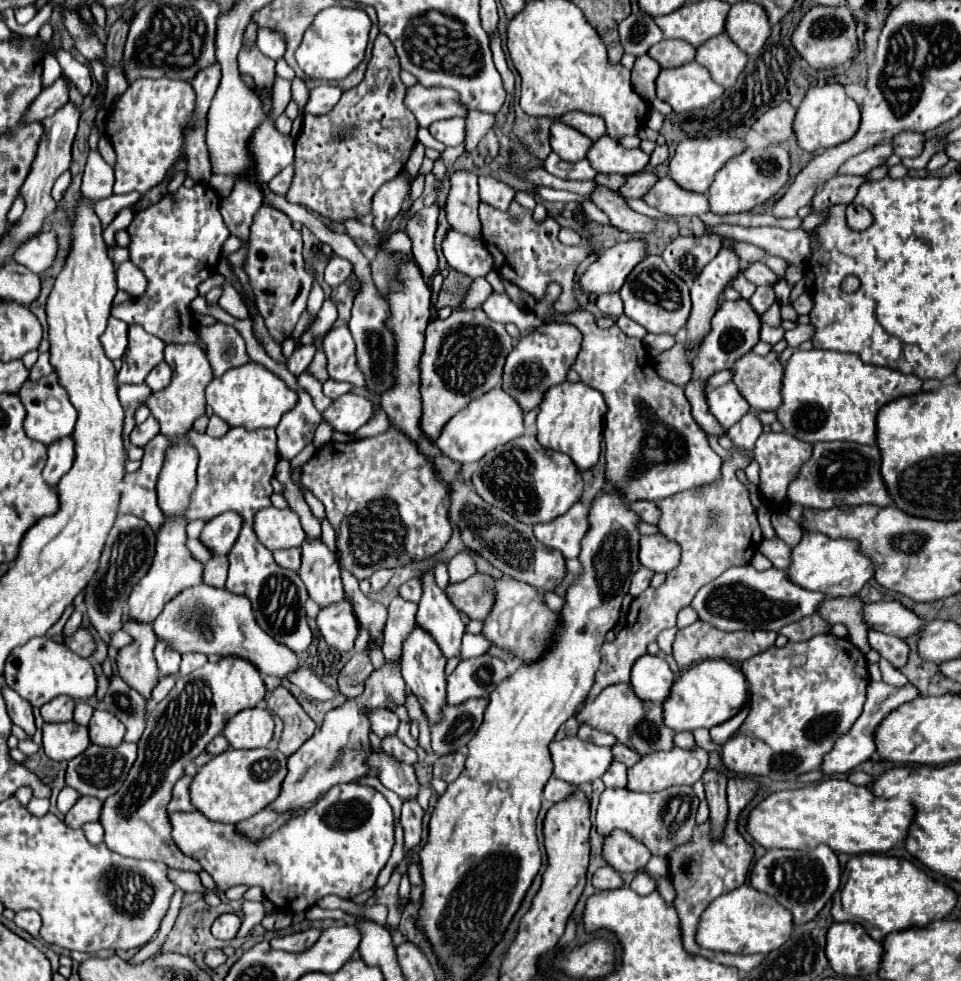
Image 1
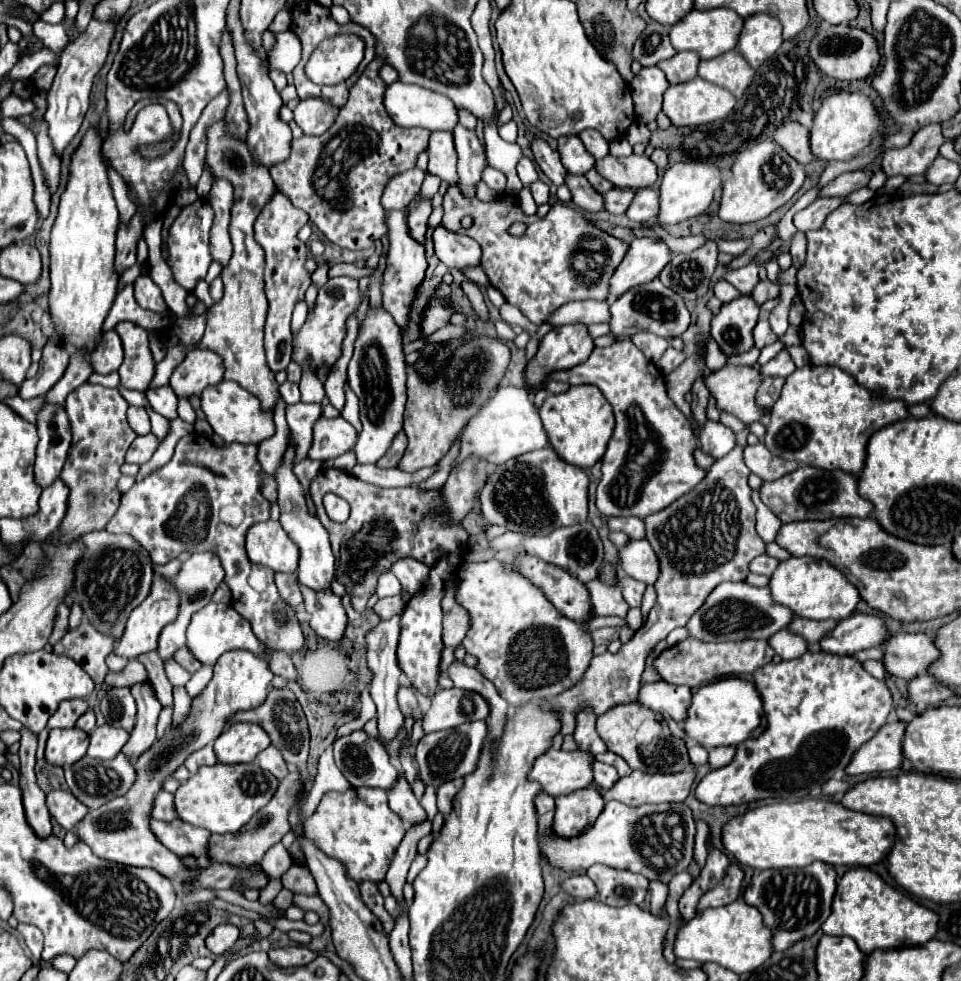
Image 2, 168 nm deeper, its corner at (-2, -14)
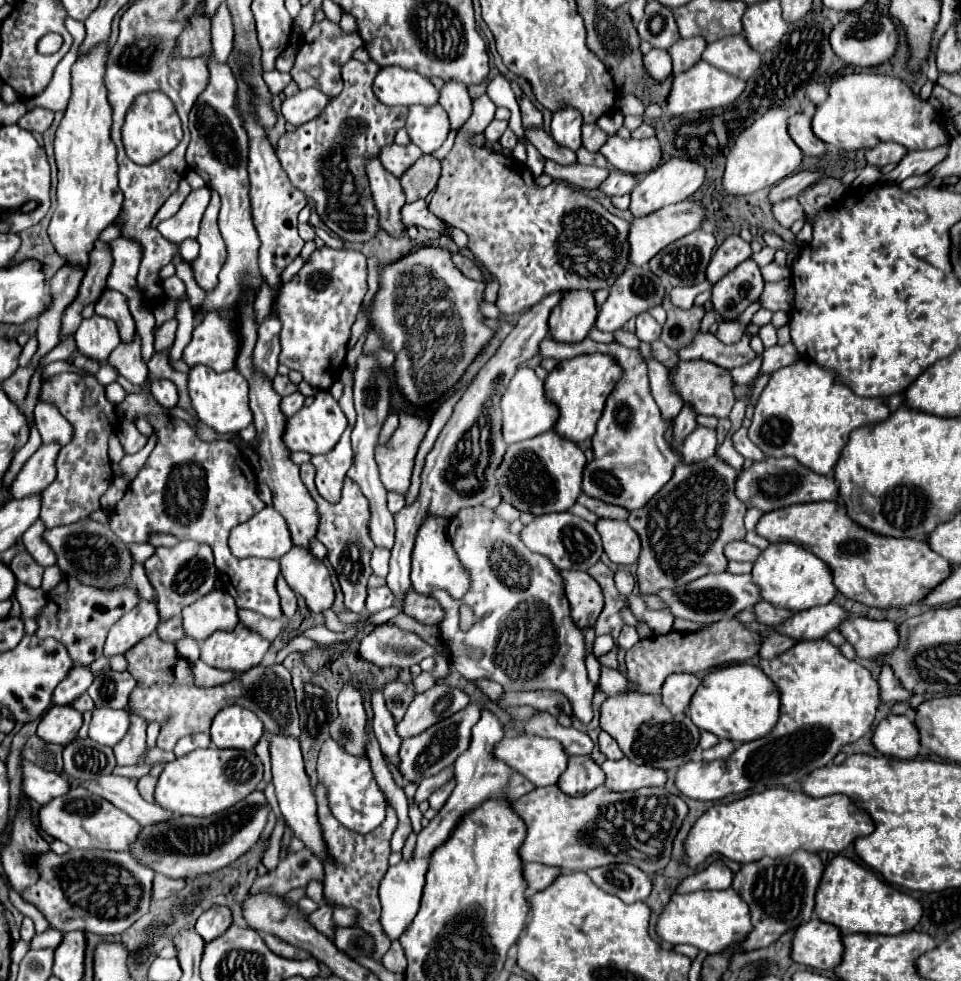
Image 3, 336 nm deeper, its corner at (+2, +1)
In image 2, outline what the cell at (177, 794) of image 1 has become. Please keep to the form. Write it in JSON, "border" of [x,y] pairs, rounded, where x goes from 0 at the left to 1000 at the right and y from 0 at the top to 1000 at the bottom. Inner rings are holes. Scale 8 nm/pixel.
{"border":[[[168,806],[161,812],[159,833],[165,835],[165,837],[180,837],[180,835],[184,835],[184,829],[182,829],[182,823],[180,823],[180,808]]]}

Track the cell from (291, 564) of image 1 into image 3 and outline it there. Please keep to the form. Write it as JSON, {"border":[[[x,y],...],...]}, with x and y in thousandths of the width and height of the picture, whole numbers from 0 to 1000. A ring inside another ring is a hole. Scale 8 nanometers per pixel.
{"border":[[[290,587],[290,591],[288,591],[288,603],[292,608],[292,624],[294,624],[294,630],[301,632],[307,626],[307,622],[309,622],[309,610],[307,610],[305,601],[301,599],[301,595],[297,593],[294,587]]]}

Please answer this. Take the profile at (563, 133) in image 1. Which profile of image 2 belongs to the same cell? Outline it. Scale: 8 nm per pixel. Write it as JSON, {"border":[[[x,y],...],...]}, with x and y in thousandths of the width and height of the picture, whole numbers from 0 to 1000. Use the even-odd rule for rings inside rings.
{"border":[[[590,138],[590,140],[582,140],[582,158],[584,158],[584,166],[586,170],[596,176],[596,178],[609,178],[619,162],[617,158],[613,158],[613,154],[609,154],[609,148],[605,146],[605,142],[600,138]]]}

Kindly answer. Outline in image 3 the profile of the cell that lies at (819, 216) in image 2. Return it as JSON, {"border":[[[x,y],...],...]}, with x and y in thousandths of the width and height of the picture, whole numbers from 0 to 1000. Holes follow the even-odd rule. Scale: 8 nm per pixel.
{"border":[[[821,202],[821,204],[815,204],[815,206],[809,206],[804,210],[804,220],[806,224],[817,230],[817,232],[823,232],[823,228],[827,224],[834,224],[836,222],[836,212],[834,208],[827,204],[827,202]]]}

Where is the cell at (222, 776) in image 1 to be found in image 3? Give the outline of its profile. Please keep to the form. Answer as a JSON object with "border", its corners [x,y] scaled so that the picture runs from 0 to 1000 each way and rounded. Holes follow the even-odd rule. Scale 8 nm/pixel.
{"border":[[[201,765],[172,779],[163,795],[161,818],[168,824],[182,830],[220,832],[251,818],[257,809],[261,809],[267,803],[272,793],[274,779],[263,765]]]}

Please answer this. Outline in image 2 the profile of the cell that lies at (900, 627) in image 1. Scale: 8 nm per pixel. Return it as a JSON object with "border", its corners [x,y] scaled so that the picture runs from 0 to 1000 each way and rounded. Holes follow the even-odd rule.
{"border":[[[888,625],[854,653],[854,660],[867,668],[890,668],[896,662],[919,660],[923,649],[925,643],[919,629]]]}

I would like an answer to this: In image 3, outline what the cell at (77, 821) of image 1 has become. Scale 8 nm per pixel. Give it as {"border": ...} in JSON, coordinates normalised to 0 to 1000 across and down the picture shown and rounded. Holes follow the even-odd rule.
{"border":[[[22,777],[22,805],[26,811],[39,820],[49,820],[51,815],[72,807],[72,797],[57,787],[49,787],[34,777]]]}

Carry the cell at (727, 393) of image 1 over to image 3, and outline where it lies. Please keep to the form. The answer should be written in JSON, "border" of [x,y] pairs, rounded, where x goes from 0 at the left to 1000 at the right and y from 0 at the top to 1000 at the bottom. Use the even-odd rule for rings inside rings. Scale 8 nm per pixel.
{"border":[[[725,434],[711,451],[709,455],[709,471],[711,473],[725,473],[729,469],[736,469],[738,465],[744,463],[746,457],[746,446],[744,446],[744,438],[740,436],[732,436]]]}

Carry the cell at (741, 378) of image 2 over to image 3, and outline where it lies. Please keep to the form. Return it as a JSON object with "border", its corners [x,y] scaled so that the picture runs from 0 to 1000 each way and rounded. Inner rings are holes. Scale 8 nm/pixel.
{"border":[[[707,367],[707,371],[696,379],[702,400],[709,404],[711,412],[717,412],[725,422],[742,422],[746,426],[757,426],[763,412],[763,385],[754,375],[748,375],[734,367]]]}

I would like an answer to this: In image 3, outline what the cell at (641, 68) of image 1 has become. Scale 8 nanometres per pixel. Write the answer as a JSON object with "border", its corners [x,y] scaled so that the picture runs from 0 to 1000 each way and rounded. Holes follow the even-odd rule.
{"border":[[[680,49],[675,55],[671,55],[671,69],[682,82],[690,82],[698,75],[698,57],[694,51]]]}

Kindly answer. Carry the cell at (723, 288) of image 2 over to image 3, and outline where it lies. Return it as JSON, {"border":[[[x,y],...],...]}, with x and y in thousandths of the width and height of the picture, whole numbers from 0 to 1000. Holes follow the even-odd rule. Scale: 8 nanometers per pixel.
{"border":[[[736,285],[729,287],[729,290],[725,290],[725,292],[717,292],[717,294],[700,294],[700,296],[696,298],[696,306],[698,306],[702,312],[707,312],[707,314],[719,314],[723,302],[725,302],[727,298],[738,296],[738,294],[740,294],[740,290],[738,290]]]}

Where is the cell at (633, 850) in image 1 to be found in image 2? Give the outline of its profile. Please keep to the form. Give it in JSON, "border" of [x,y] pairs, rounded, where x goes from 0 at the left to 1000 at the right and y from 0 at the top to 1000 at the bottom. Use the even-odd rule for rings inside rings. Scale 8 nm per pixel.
{"border":[[[617,882],[613,884],[611,892],[619,898],[623,912],[621,916],[636,925],[648,925],[648,923],[665,923],[671,912],[675,898],[669,892],[661,892],[650,886],[630,884],[630,882]]]}

